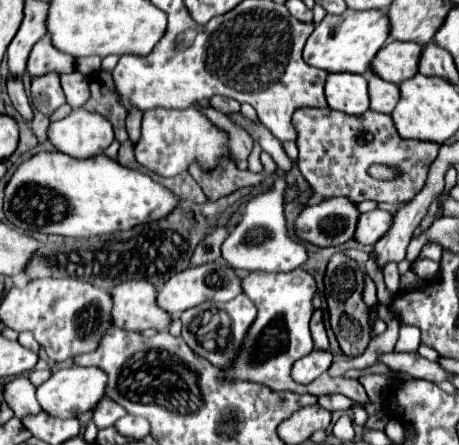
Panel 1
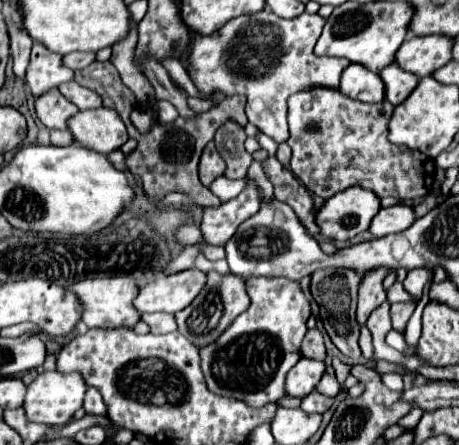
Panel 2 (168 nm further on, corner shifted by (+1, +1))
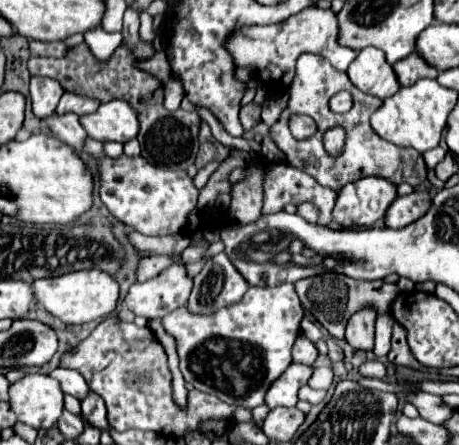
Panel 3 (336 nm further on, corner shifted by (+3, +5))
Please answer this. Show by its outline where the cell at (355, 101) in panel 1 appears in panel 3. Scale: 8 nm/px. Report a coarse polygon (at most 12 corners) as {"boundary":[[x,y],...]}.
{"boundary":[[360,50],[348,68],[356,88],[382,100],[400,90],[384,52]]}

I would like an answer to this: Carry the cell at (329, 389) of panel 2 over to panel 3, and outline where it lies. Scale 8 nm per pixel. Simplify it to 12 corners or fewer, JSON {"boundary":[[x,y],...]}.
{"boundary":[[302,386],[300,400],[318,404],[326,396],[324,390]]}

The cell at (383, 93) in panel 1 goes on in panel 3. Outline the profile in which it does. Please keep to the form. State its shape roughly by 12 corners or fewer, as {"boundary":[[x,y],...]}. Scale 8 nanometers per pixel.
{"boundary":[[418,52],[394,64],[400,86],[420,78],[436,78],[438,72]]}

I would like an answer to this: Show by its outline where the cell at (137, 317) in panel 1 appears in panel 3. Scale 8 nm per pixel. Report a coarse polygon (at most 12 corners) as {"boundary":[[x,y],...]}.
{"boundary":[[102,270],[32,282],[40,308],[84,324],[116,308],[118,282]]}

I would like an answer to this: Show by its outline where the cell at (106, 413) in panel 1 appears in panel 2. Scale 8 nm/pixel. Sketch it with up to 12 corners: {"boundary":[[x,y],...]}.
{"boundary":[[88,388],[84,410],[106,418],[106,402],[96,388]]}

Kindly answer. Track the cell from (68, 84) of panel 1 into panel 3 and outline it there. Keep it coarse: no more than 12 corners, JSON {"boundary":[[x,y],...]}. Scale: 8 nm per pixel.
{"boundary":[[64,94],[56,114],[96,112],[98,100]]}

